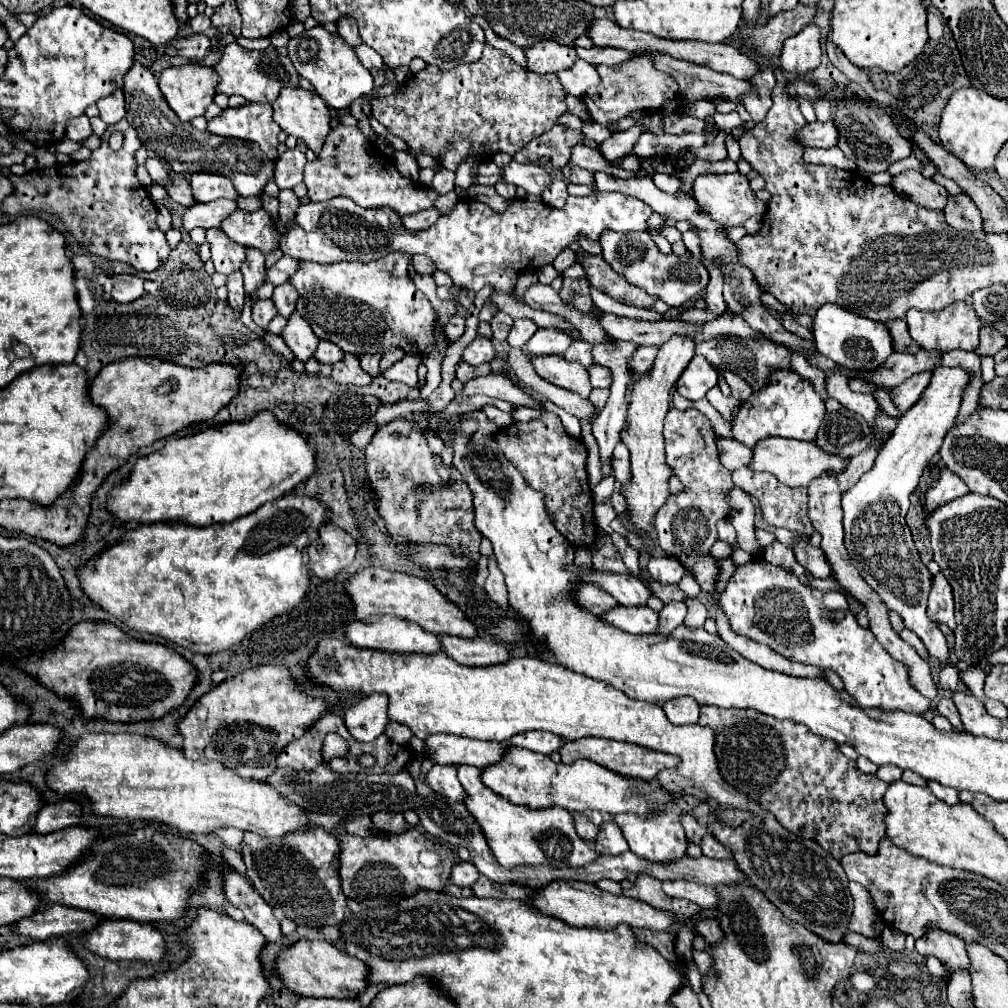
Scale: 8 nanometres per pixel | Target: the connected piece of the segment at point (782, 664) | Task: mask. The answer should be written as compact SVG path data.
M720 610L716 614L716 626L718 626L720 638L730 648L734 648L738 654L748 658L750 662L756 662L768 670L788 672L792 676L820 676L820 670L816 666L806 666L800 662L784 660L782 656L776 656L776 652L772 652L766 644L756 644L754 640L748 640L746 636L736 636L736 632L732 632L732 628L728 628L728 620L724 620L724 612L720 612Z

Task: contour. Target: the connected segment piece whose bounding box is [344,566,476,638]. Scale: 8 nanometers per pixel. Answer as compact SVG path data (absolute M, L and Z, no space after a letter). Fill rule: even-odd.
M362 568L344 582L344 590L354 604L354 614L358 620L364 616L382 616L392 614L404 620L410 620L432 634L448 634L460 638L476 638L476 626L464 616L464 612L438 592L428 580L414 576L412 572L396 572L386 568Z

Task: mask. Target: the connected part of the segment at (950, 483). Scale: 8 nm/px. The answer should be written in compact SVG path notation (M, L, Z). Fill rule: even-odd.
M942 466L938 482L928 488L926 492L926 508L938 508L940 504L946 504L950 500L956 500L968 492L968 486L962 478L958 478L954 472L950 472L946 466Z

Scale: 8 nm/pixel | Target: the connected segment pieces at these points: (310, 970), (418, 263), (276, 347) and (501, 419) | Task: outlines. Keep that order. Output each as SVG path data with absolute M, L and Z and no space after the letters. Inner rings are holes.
M298 940L292 946L286 946L276 956L274 970L284 986L298 996L356 998L356 992L368 988L368 984L364 984L364 972L368 972L368 968L326 940Z
M414 256L412 258L412 266L414 266L414 270L418 272L418 274L434 274L434 270L436 270L436 266L434 266L434 262L430 260L430 258L426 258L426 256Z
M266 334L266 336L264 336L264 340L268 342L268 346L270 346L274 352L282 354L288 362L292 362L292 360L294 360L294 356L292 356L292 352L286 348L286 344L284 344L282 336L276 336L276 334Z
M486 404L484 408L482 408L482 412L488 416L488 420L492 420L498 428L508 428L510 424L512 424L512 414L508 414L508 412L502 412L502 410L498 410L496 406L490 406L490 404Z

